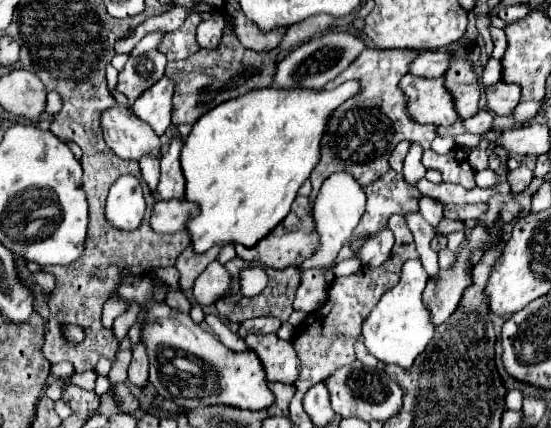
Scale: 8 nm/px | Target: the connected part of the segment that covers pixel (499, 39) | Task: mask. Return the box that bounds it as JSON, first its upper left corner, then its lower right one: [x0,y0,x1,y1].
[489,25,507,60]

